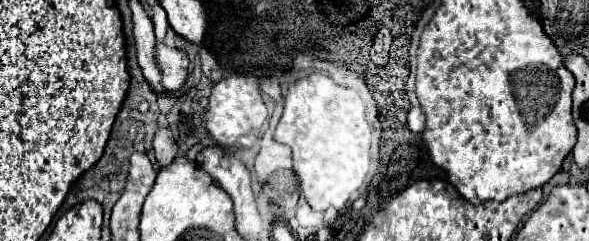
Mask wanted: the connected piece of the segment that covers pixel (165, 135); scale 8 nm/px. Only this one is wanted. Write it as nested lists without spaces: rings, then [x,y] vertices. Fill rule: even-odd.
[[[157,128],[153,136],[153,150],[159,166],[167,166],[173,162],[173,158],[177,156],[177,144],[169,128]]]

